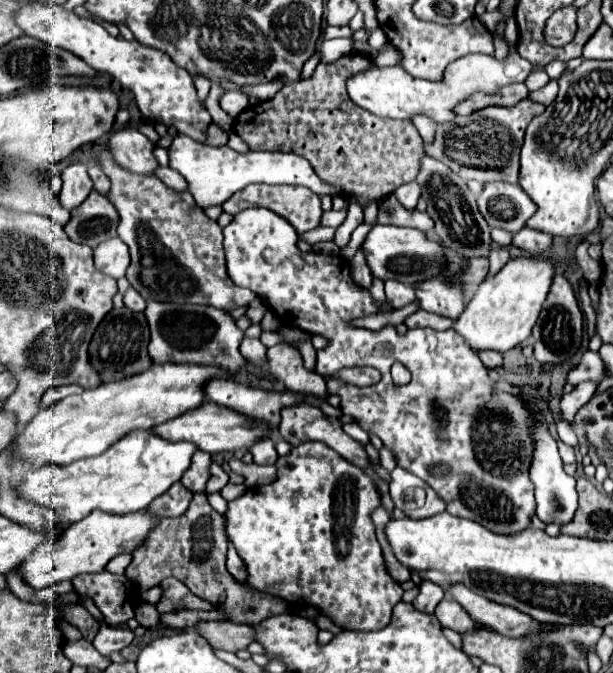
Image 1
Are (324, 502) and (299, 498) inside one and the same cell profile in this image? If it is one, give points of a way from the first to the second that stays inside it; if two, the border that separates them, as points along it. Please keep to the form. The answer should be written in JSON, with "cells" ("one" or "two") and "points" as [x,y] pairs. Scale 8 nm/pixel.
{"cells":"one","points":[[310,503]]}

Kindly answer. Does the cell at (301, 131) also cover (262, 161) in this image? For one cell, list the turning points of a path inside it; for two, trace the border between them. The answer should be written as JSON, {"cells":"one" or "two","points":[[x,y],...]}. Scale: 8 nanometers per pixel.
{"cells":"two","points":[[249,149],[255,151],[294,152],[298,156],[303,156],[323,181],[337,186],[340,192]]}

